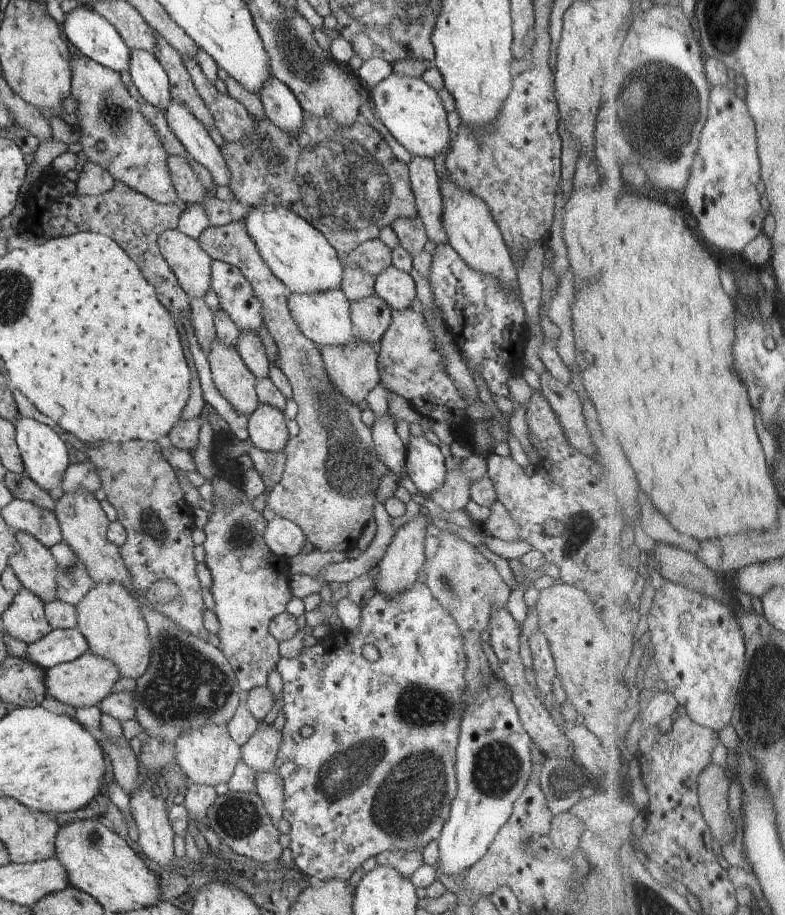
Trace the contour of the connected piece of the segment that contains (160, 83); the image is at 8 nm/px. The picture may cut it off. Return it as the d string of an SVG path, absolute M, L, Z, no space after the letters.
M131 50L128 71L132 77L132 91L165 112L171 102L171 89L168 76L155 56L150 52Z

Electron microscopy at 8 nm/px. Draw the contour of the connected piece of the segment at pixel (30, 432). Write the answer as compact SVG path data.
M20 416L14 421L14 424L15 442L23 461L24 475L47 492L61 486L64 474L71 463L66 443L62 442L60 436L50 426L41 424L32 418Z

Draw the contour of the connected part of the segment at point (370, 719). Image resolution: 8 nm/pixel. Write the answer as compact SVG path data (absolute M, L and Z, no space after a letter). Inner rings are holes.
M418 581L409 590L397 595L394 599L388 599L377 592L368 604L361 609L360 625L354 633L347 632L345 629L343 631L333 630L325 639L318 641L316 646L308 649L304 648L303 650L304 651L301 653L300 657L281 659L276 669L282 676L282 681L284 682L281 704L284 713L286 713L286 724L280 731L282 736L281 746L279 747L279 752L275 759L275 769L283 783L284 811L282 818L290 823L289 850L292 852L293 860L297 869L303 874L303 876L307 879L315 876L321 881L330 881L333 879L348 881L354 872L356 872L360 866L362 867L362 864L364 864L364 862L369 858L376 857L378 854L385 851L422 852L430 842L438 839L438 836L440 836L443 825L448 821L450 806L452 805L454 798L457 796L457 777L455 772L455 763L457 760L456 750L460 735L459 725L461 724L461 718L464 714L464 702L462 696L463 691L465 690L465 680L467 678L465 672L466 668L470 666L470 660L463 652L463 637L460 635L459 627L456 625L454 618L432 597L426 584ZM366 644L374 646L374 648L376 648L380 653L380 658L376 658L376 660L368 660L368 658L362 654L362 648L364 648Z

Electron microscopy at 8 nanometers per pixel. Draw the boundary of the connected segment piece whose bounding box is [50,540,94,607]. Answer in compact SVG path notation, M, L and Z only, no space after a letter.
M63 542L50 548L56 558L56 599L76 607L94 587L91 577L76 554Z

